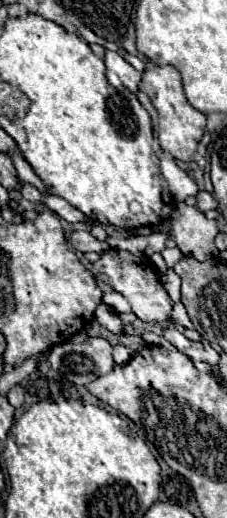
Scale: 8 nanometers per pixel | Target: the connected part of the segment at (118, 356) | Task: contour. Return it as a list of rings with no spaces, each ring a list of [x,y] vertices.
[[[122,344],[112,346],[112,358],[116,364],[124,364],[124,362],[128,362],[128,358],[132,358],[132,350],[122,346]]]

